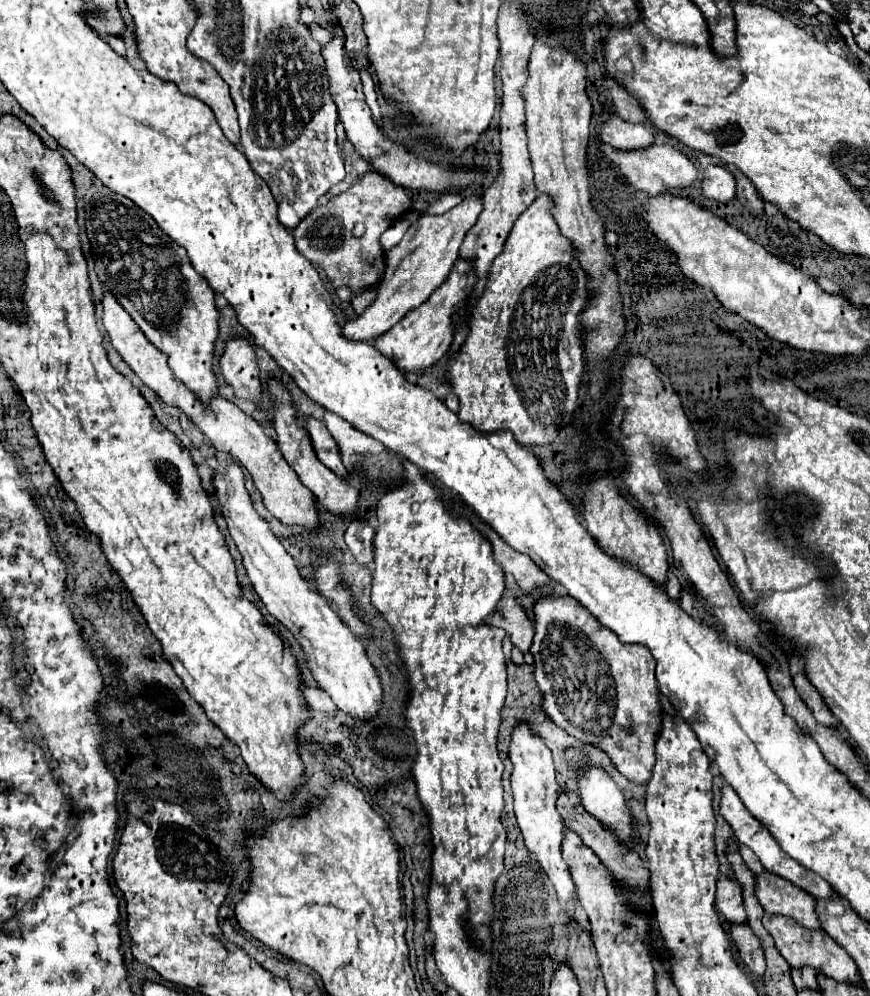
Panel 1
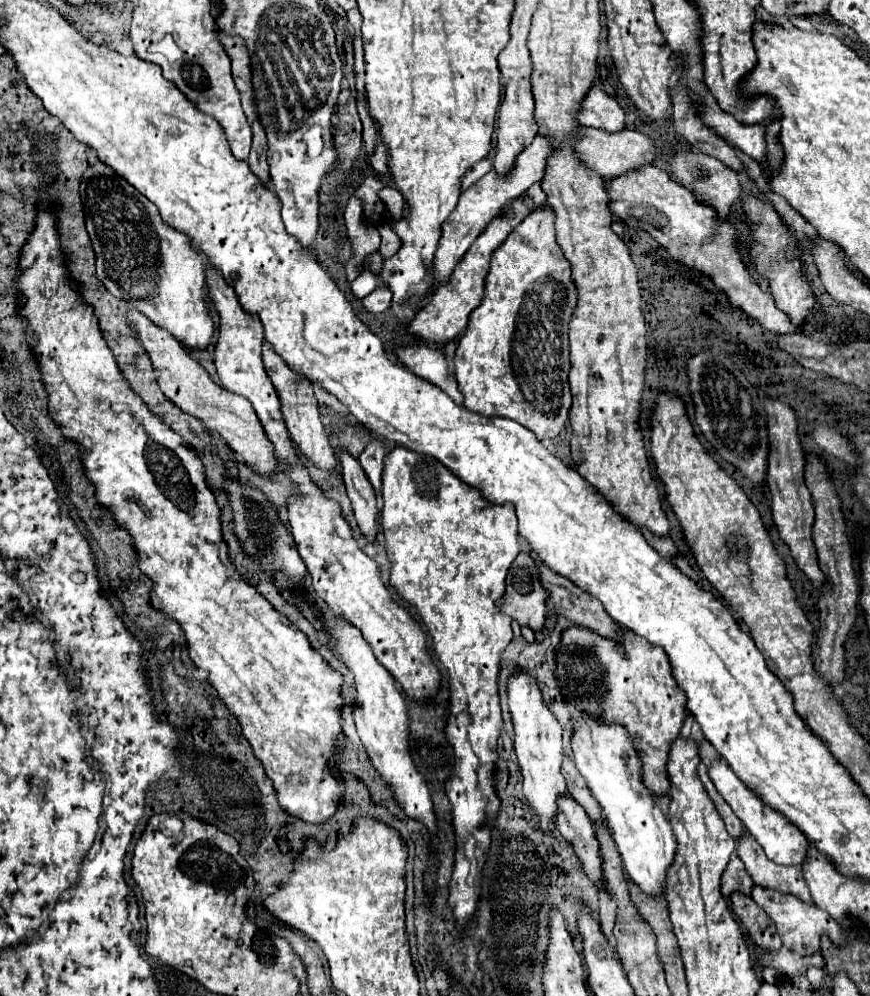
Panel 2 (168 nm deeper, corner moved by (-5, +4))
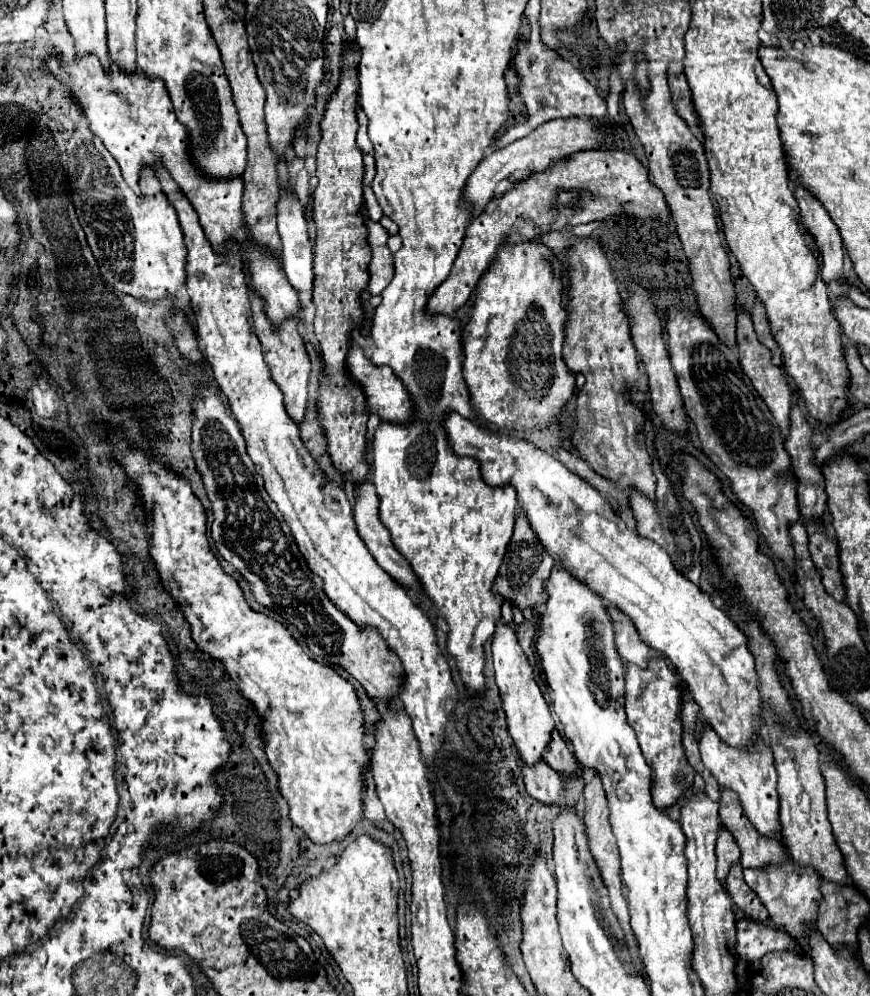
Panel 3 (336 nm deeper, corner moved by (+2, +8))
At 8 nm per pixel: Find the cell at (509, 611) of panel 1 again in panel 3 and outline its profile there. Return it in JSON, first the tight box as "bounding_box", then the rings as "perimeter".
{"bounding_box":[494,514,554,610],"perimeter":[[[518,514],[516,526],[514,526],[514,536],[508,544],[504,562],[498,570],[496,582],[494,582],[494,592],[508,598],[512,604],[516,604],[520,610],[532,608],[534,604],[544,604],[546,602],[546,590],[544,590],[544,580],[550,576],[550,570],[554,566],[554,558],[544,550],[542,542],[538,542],[538,536],[534,534],[530,522],[526,522],[524,514]]]}

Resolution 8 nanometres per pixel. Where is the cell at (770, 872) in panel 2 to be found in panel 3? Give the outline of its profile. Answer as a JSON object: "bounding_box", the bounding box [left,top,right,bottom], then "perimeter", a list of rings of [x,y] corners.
{"bounding_box":[720,790,786,868],"perimeter":[[[722,790],[720,796],[720,820],[734,834],[742,850],[744,868],[762,868],[766,864],[778,864],[786,858],[786,852],[778,840],[762,838],[746,818],[738,796],[732,790]]]}

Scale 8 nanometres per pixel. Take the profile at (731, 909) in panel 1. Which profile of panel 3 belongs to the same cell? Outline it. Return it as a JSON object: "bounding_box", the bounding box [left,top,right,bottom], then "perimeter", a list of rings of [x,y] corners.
{"bounding_box":[716,826,740,882],"perimeter":[[[720,826],[720,834],[718,834],[718,840],[716,840],[716,856],[718,856],[716,876],[718,876],[720,882],[724,882],[730,866],[740,860],[738,844],[734,842],[734,836],[726,830],[726,826]]]}

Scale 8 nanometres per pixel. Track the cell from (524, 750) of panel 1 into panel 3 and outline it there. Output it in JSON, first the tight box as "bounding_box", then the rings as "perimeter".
{"bounding_box":[492,620,554,764],"perimeter":[[[498,620],[498,624],[496,624],[496,632],[494,632],[494,640],[492,640],[492,656],[494,656],[496,684],[500,688],[502,706],[504,706],[506,720],[508,720],[508,732],[514,738],[520,758],[526,764],[534,764],[542,758],[542,752],[550,740],[550,732],[554,730],[554,720],[550,716],[548,704],[534,680],[532,666],[528,664],[528,658],[518,644],[516,630],[512,624],[506,624],[504,620]]]}

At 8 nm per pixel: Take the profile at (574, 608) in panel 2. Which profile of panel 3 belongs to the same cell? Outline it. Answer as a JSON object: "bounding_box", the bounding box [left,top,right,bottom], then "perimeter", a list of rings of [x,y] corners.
{"bounding_box":[610,604,666,668],"perimeter":[[[610,604],[610,616],[616,626],[614,628],[616,630],[616,646],[618,646],[618,652],[624,662],[646,668],[648,660],[652,660],[652,658],[666,658],[640,640],[638,630],[632,626],[634,622],[630,622],[630,618],[626,614],[620,614],[618,606]]]}

